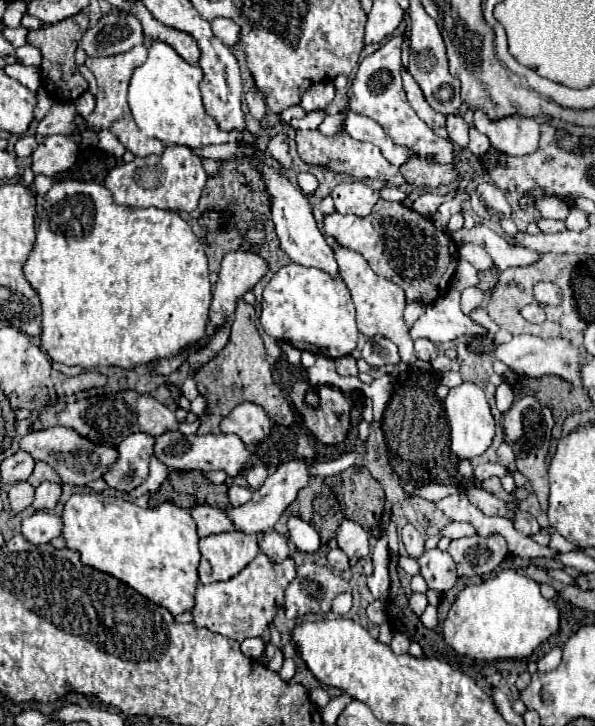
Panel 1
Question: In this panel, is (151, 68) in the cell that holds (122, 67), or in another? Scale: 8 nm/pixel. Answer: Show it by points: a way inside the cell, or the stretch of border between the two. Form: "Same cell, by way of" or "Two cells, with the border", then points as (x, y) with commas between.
Two cells, with the border (148, 47), (147, 59), (143, 64), (135, 68), (128, 87), (128, 103), (133, 120), (136, 122)

